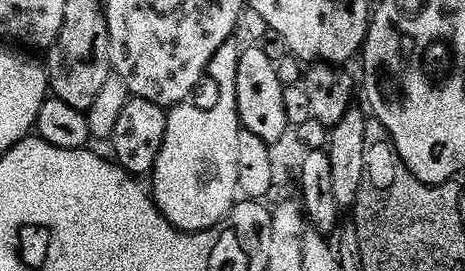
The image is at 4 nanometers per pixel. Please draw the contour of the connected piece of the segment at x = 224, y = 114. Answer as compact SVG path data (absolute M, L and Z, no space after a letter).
M234 41L231 45L223 43L223 47L219 47L219 51L215 51L215 55L209 60L209 68L207 70L208 80L213 80L213 89L217 94L213 97L213 102L204 109L201 105L189 105L190 103L182 103L172 106L165 114L165 134L163 135L163 143L159 147L159 155L155 159L151 170L151 178L153 177L153 189L151 185L151 196L153 202L157 204L157 209L163 216L172 223L177 229L184 229L187 233L195 233L198 229L210 229L216 221L221 221L229 213L229 208L238 200L239 190L237 188L237 148L239 147L239 128L236 103L236 63L239 54L239 45Z

